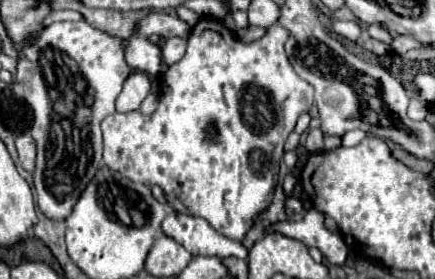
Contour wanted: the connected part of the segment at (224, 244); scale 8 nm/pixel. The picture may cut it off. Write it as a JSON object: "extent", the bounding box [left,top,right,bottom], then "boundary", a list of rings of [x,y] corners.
{"extent":[161,214,249,260],"boundary":[[[169,214],[161,230],[185,246],[191,254],[235,254],[247,260],[249,250],[241,242],[233,242],[209,226],[207,220],[195,218],[191,214]]]}

